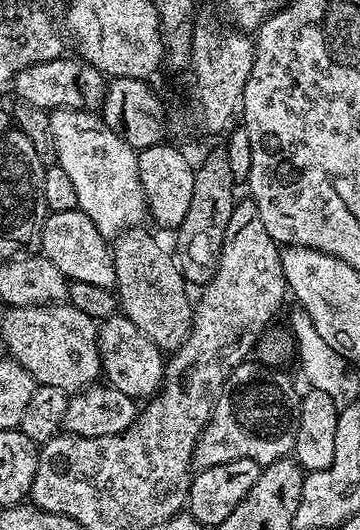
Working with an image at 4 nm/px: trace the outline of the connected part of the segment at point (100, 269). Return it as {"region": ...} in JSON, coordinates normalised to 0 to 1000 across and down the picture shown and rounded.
{"region":[[[222,394],[131,402],[128,421],[117,425],[111,477],[119,487],[144,491],[144,498],[156,498],[156,506],[167,506],[172,519],[194,532],[267,536],[267,543],[292,547],[319,545],[322,513],[308,466]]]}

